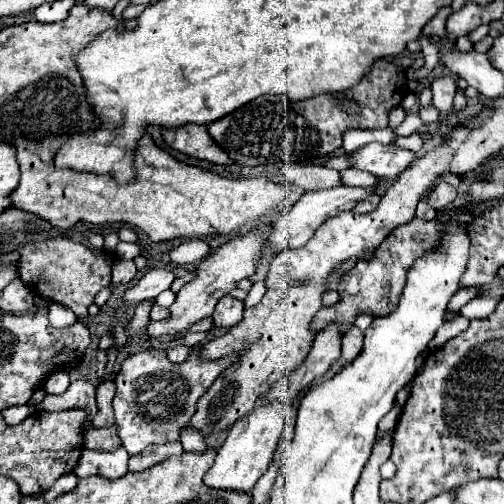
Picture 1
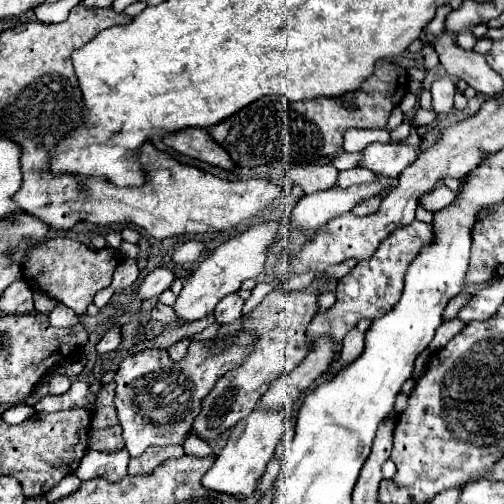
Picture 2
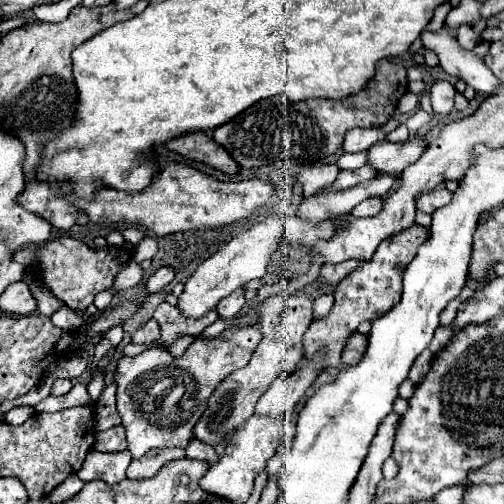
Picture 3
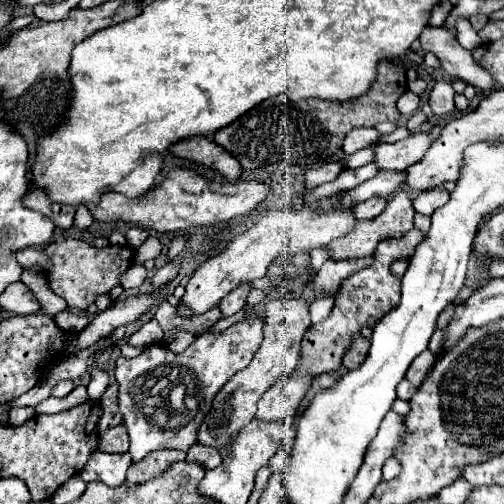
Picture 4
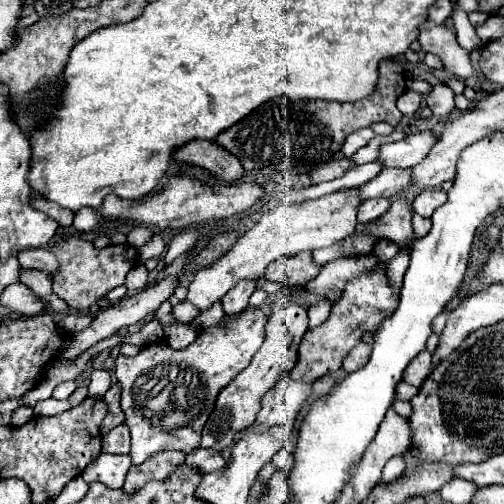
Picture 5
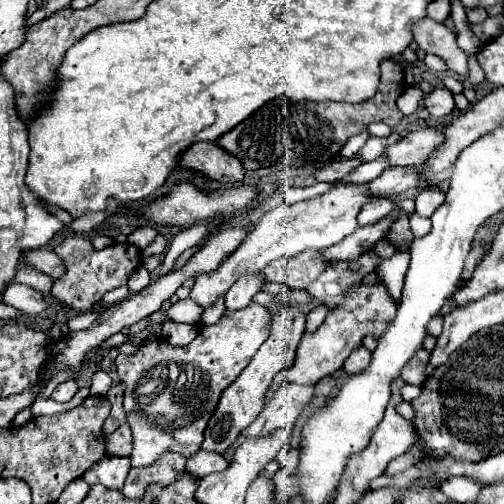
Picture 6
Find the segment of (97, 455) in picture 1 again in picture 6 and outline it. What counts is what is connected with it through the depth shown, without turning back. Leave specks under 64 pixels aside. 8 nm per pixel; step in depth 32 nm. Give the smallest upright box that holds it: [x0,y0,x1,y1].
[84,458,130,490]

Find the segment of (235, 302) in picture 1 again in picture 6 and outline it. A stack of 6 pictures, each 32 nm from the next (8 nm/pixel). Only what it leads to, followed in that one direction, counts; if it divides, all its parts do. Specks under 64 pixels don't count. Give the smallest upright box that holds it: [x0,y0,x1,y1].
[226,276,264,310]

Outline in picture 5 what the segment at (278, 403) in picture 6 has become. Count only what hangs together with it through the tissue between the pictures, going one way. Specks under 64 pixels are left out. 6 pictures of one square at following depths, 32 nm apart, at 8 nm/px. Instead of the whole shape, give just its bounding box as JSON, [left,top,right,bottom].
[250,378,312,430]

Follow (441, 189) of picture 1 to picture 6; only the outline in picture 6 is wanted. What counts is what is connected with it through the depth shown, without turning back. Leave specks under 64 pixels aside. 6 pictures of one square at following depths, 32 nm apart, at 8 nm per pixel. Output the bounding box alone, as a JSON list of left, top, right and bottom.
[416,188,444,218]

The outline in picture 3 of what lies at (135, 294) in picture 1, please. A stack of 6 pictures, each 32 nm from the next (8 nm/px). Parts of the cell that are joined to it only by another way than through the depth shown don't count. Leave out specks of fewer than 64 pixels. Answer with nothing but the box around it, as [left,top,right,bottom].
[146,266,176,296]

